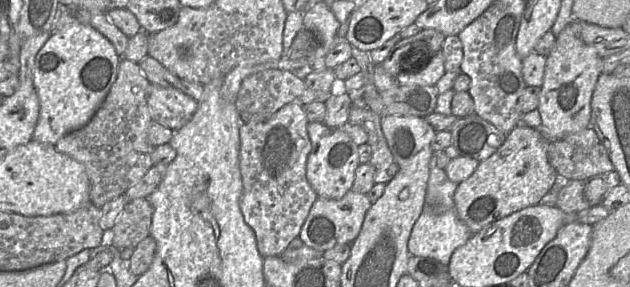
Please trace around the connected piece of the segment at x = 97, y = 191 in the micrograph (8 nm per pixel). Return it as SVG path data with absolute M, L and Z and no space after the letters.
M121 58L116 79L90 121L61 137L54 145L57 151L84 165L90 201L99 208L125 194L153 165L155 147L148 140L151 117L146 100L149 84L138 63Z

